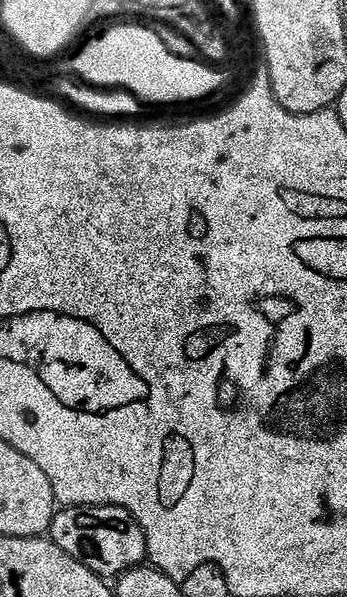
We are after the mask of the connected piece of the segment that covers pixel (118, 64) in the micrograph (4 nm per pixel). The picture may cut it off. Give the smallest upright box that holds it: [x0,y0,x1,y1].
[74,24,211,98]

